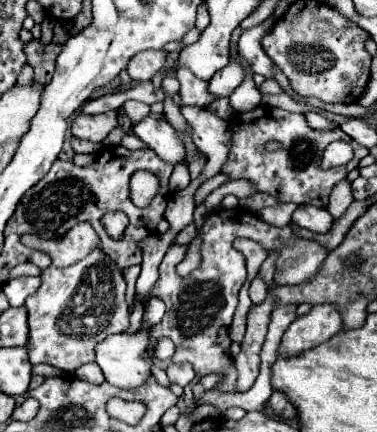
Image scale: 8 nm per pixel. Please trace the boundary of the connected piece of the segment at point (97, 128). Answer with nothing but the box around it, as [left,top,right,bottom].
[70,110,118,142]

